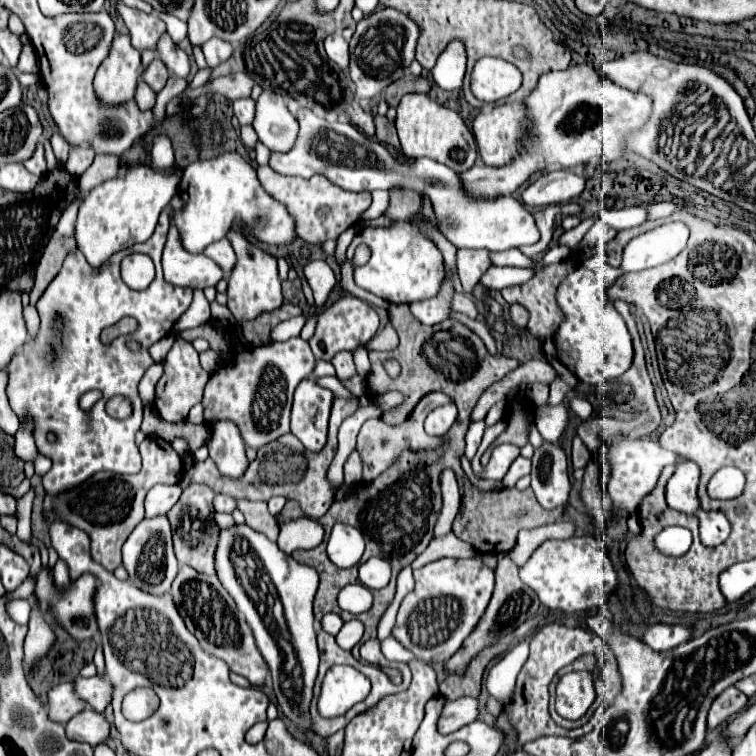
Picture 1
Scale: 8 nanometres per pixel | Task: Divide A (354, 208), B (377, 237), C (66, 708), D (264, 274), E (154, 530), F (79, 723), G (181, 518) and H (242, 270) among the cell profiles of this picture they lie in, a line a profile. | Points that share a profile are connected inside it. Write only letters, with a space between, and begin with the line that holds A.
A
B
C
D H
E
F
G

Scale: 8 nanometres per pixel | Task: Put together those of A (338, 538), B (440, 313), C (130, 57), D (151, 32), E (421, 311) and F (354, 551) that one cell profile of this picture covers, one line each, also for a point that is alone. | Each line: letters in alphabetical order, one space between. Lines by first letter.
A F
B E
C
D

